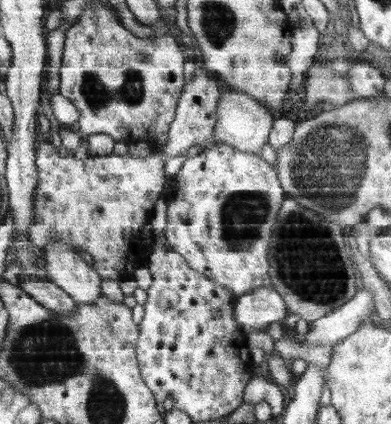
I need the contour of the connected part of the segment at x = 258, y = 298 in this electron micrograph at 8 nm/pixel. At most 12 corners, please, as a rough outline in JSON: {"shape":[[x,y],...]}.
{"shape":[[273,288],[237,296],[234,317],[242,333],[282,323],[288,311]]}

